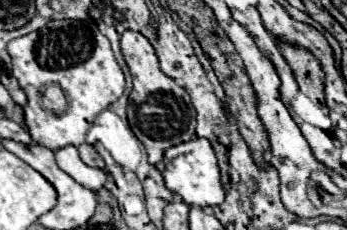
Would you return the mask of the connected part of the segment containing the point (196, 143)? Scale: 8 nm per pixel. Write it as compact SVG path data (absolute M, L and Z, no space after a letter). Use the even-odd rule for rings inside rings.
M193 138L179 146L173 146L165 152L165 170L163 170L165 184L171 192L179 194L183 202L191 206L217 206L225 200L225 190L221 186L217 156L207 138Z

